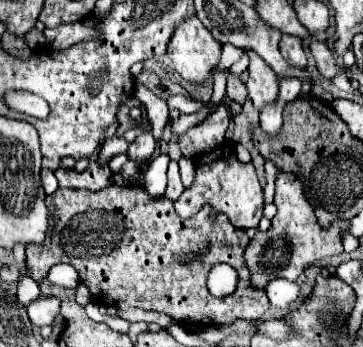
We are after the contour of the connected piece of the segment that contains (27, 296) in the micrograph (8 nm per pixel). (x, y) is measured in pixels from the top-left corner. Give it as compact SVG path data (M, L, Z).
M29 269L25 271L25 275L19 279L19 289L17 289L17 299L19 303L23 305L29 305L33 299L41 297L41 291L39 291L39 285L35 279L31 279L29 275Z

